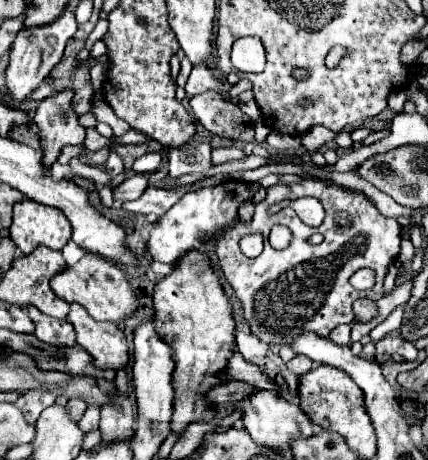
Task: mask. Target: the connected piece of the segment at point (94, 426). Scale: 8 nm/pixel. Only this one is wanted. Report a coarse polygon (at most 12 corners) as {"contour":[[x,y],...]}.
{"contour":[[88,406],[78,426],[82,432],[98,430],[98,408]]}

